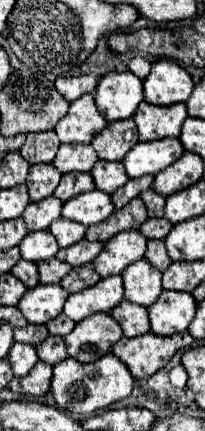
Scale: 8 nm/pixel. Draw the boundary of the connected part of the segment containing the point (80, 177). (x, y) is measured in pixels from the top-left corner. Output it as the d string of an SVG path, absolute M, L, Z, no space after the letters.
M69 173L61 177L59 187L55 189L55 197L59 197L61 201L69 201L71 197L93 189L95 189L95 183L91 179L91 173Z

